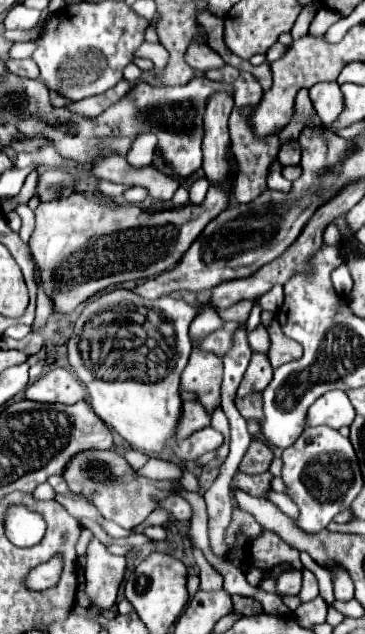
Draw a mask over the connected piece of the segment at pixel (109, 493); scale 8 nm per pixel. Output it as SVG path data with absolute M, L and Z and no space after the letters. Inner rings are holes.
M95 449L75 455L69 461L63 477L71 491L83 493L89 499L93 499L99 513L105 519L115 521L123 529L133 529L135 525L145 521L147 515L153 509L157 509L157 501L165 499L167 493L171 495L177 487L183 487L187 491L195 491L195 493L199 491L199 477L189 471L183 473L181 481L153 481L153 479L135 475L135 471L129 465L125 469L125 457L121 457L113 451L95 451ZM125 473L127 473L127 477L125 477Z

